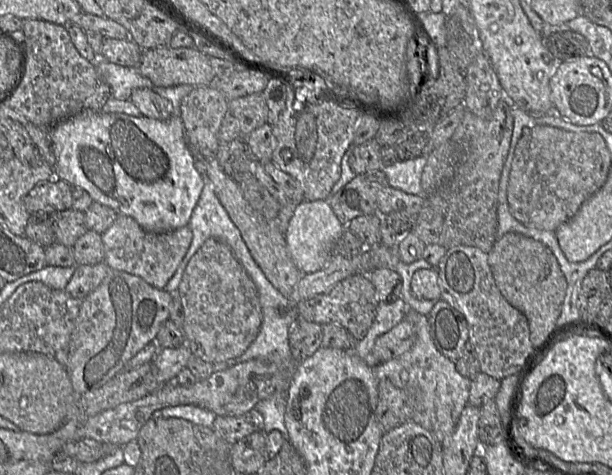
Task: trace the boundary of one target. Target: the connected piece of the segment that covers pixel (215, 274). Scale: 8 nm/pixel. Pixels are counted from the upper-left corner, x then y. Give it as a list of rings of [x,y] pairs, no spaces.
[[[209,238],[202,244],[184,271],[178,293],[184,311],[182,331],[186,342],[195,342],[201,346],[204,361],[213,365],[233,361],[240,357],[256,338],[262,322],[262,311],[256,286],[230,247],[222,241]]]

